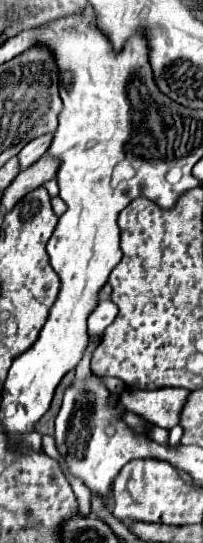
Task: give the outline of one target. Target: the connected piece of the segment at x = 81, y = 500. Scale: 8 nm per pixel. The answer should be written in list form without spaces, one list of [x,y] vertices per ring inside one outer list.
[[[61,467],[67,480],[70,482],[71,488],[77,498],[79,514],[81,516],[89,516],[91,514],[91,492],[80,478],[68,472],[67,467]]]

